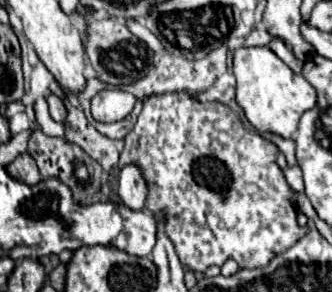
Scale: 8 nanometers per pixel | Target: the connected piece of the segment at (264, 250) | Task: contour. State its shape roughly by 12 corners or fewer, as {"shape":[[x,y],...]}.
{"shape":[[150,95],[136,165],[190,271],[304,233],[278,147],[218,101]]}

